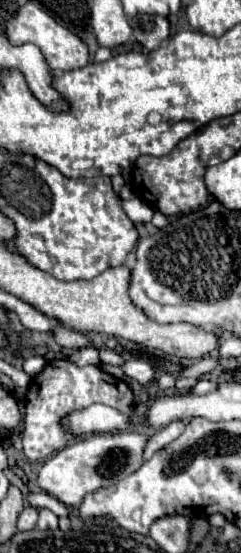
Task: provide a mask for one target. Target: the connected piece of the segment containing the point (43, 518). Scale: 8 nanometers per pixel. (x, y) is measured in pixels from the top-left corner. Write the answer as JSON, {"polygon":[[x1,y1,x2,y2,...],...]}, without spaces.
{"polygon":[[47,508,39,510,37,528,39,528,39,530,57,530,57,528,59,528,59,526,57,526,57,516,55,516,51,510,47,510]]}

